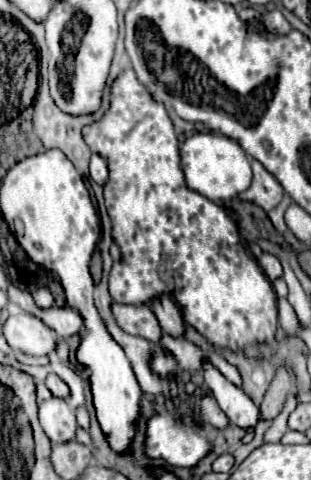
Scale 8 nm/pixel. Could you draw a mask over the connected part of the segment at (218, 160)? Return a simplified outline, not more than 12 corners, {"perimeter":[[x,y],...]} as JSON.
{"perimeter":[[198,132],[180,146],[188,188],[230,202],[250,186],[234,138]]}

